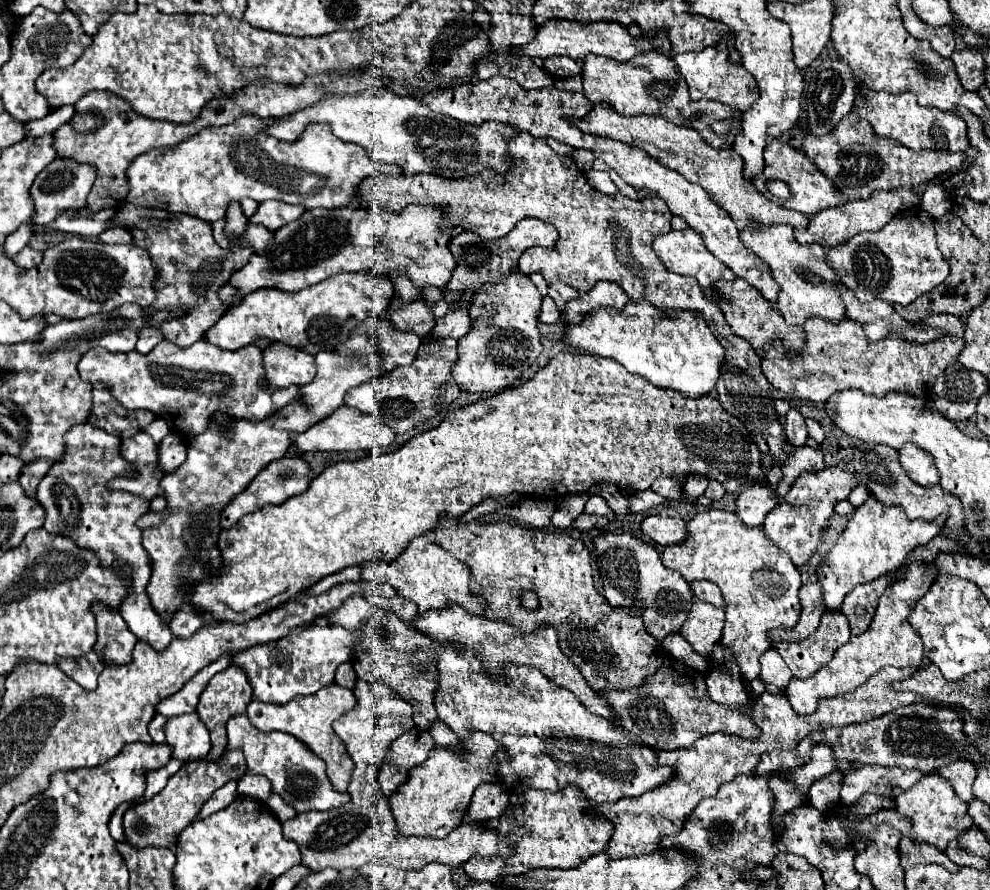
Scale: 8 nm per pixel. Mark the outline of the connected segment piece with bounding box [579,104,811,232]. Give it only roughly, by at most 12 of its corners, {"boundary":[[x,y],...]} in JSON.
{"boundary":[[597,104],[579,128],[645,150],[699,184],[739,232],[807,230],[811,216],[777,206],[743,178],[731,148],[661,116]]}

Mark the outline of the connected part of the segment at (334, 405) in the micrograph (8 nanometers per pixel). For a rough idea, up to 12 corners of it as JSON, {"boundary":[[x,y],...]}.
{"boundary":[[333,352],[265,420],[211,424],[161,480],[143,530],[147,594],[165,620],[221,566],[219,514],[291,434],[343,406],[371,368]]}

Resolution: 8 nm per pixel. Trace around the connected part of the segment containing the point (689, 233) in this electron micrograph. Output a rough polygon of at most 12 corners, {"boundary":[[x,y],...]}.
{"boundary":[[693,228],[655,236],[667,270],[701,288],[735,278]]}

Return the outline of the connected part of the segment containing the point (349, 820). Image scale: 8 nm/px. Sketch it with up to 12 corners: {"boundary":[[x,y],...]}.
{"boundary":[[359,680],[333,722],[355,770],[335,810],[283,822],[303,866],[403,870],[513,854],[485,828],[401,836],[379,786],[413,710]]}

